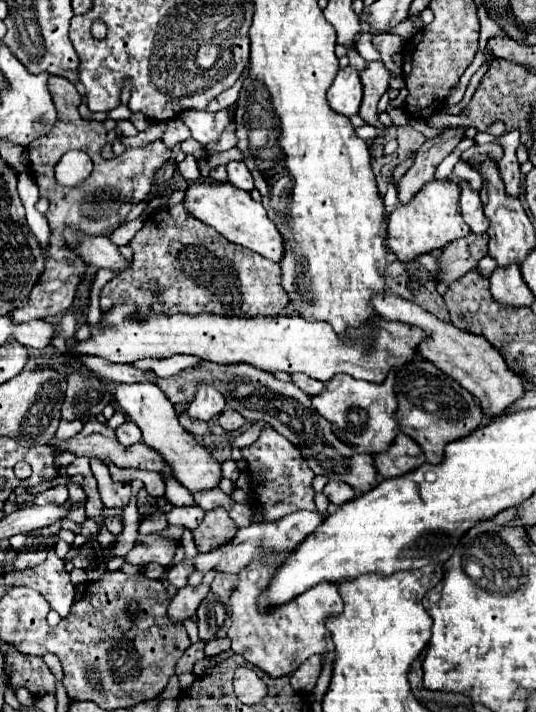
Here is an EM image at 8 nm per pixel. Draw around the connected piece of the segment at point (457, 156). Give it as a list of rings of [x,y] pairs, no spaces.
[[[464,137],[453,152],[439,164],[434,178],[439,180],[447,178],[452,173],[455,164],[461,159],[462,153],[471,146],[473,146],[473,139]]]

